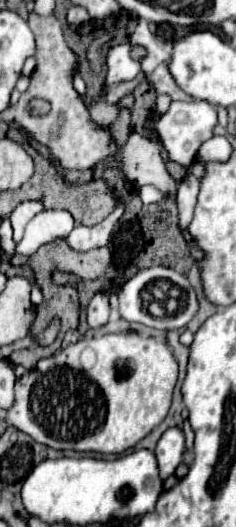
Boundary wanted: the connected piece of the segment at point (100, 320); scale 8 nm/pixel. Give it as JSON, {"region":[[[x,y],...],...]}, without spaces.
{"region":[[[97,293],[91,303],[89,303],[89,309],[87,309],[87,321],[89,325],[95,329],[95,327],[101,327],[107,323],[109,319],[109,293]]]}

